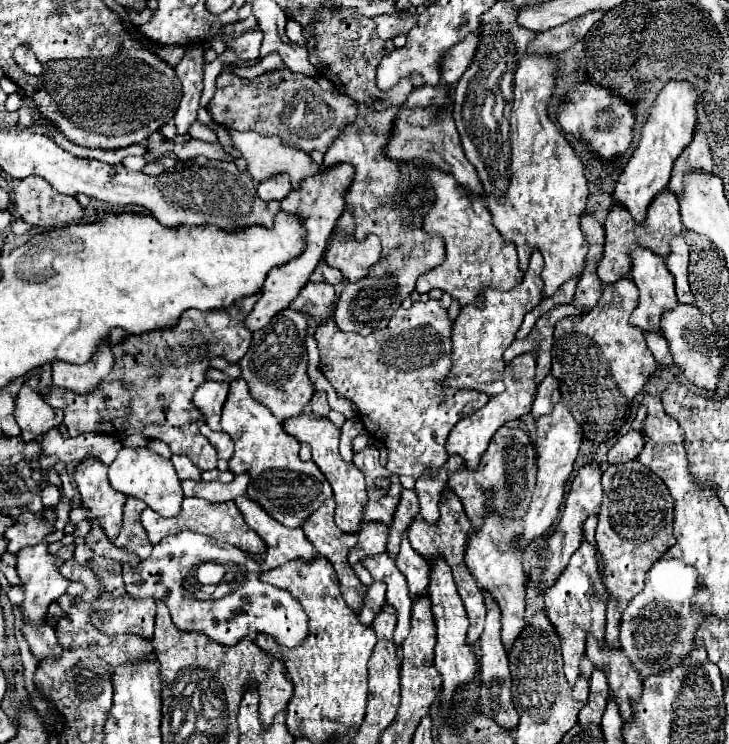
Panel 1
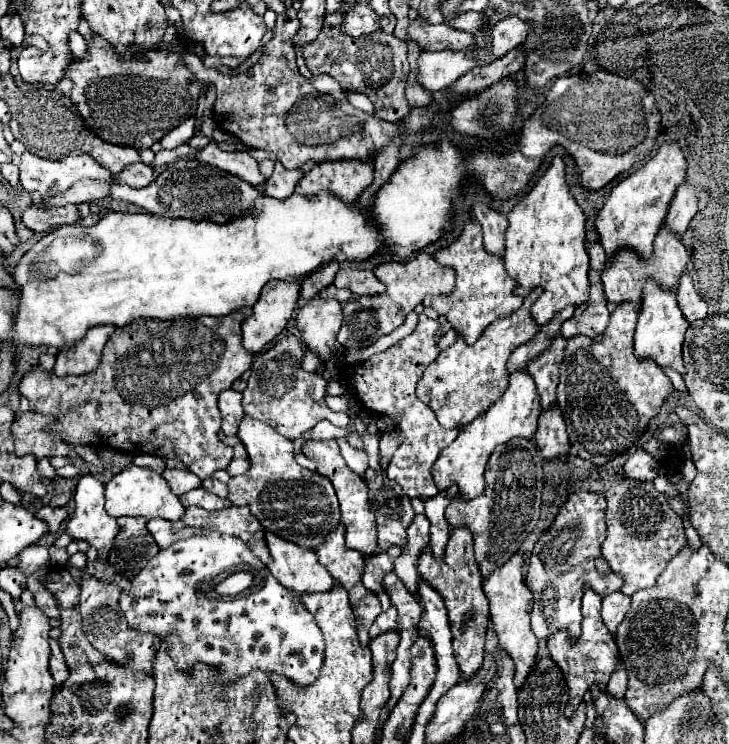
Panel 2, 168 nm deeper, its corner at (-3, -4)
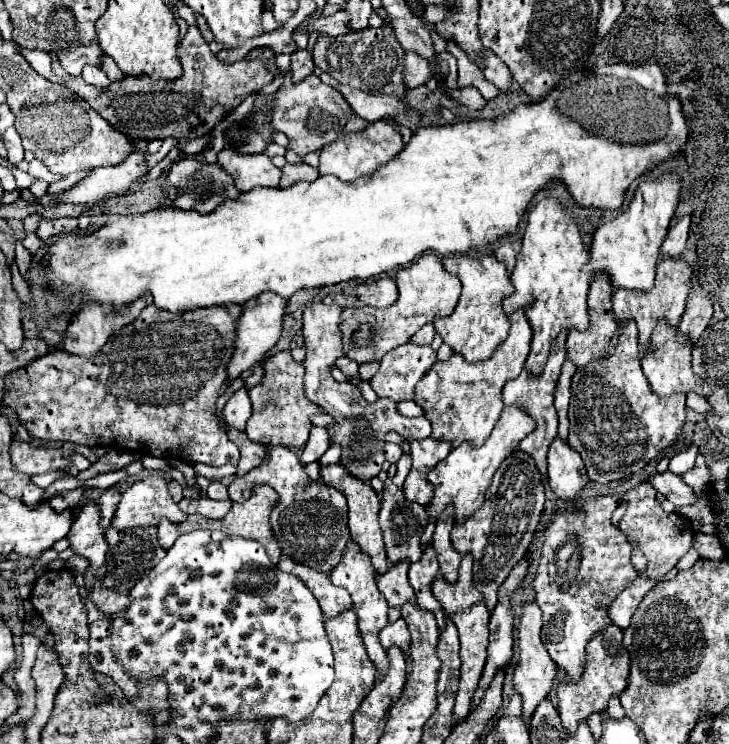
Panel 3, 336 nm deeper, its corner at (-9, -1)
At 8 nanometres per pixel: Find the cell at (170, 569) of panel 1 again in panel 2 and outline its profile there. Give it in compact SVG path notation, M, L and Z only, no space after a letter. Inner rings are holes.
M199 530L191 538L177 540L169 548L159 550L159 554L151 558L149 564L131 580L129 592L121 594L119 608L125 614L131 630L153 634L157 640L167 642L169 654L175 660L177 670L183 670L183 674L191 674L195 664L207 664L209 668L223 672L213 684L223 682L231 686L251 670L263 670L267 674L277 672L295 686L303 688L315 682L315 678L321 674L325 642L315 618L311 618L311 612L303 606L301 598L293 590L287 590L277 582L277 578L259 558L255 558L245 542L229 534ZM225 568L251 570L257 578L265 578L265 584L255 588L251 594L239 598L209 598L203 584L215 580L219 574L223 574Z

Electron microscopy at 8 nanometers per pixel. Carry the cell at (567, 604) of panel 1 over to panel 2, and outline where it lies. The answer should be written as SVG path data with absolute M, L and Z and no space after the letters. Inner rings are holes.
M589 588L583 594L583 632L581 632L581 638L577 640L577 644L571 644L565 632L557 632L555 636L549 638L547 646L551 650L551 660L559 666L559 670L567 682L567 688L569 688L569 700L567 700L567 708L565 708L565 712L569 716L575 712L575 708L583 700L585 692L589 692L593 684L607 686L611 674L619 666L619 652L615 646L615 638L601 620L601 596Z

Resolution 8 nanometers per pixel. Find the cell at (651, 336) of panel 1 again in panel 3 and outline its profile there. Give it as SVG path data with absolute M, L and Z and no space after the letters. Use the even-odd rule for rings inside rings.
M693 391L687 393L687 407L695 409L695 411L701 413L701 415L707 415L707 413L709 413L709 403L707 403L707 399L701 397L701 395L695 395Z

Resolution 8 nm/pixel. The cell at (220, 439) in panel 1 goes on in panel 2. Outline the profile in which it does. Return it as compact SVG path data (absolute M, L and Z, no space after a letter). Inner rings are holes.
M219 434L219 438L235 450L235 456L233 456L231 464L227 466L229 476L239 476L239 474L245 474L245 472L249 470L249 466L251 466L251 464L249 464L249 458L247 458L247 452L245 452L243 442L239 442L239 438L237 438L237 436L231 436L231 438L229 438L229 436L225 436L225 434Z

